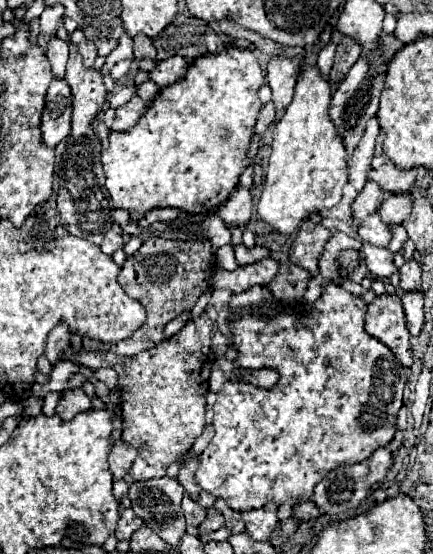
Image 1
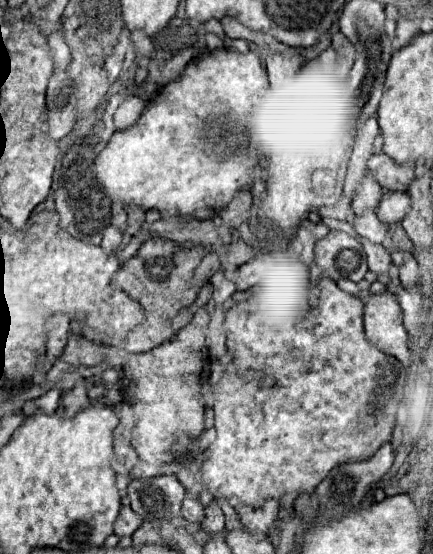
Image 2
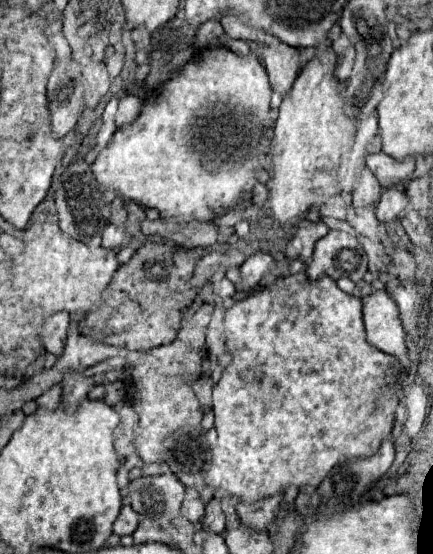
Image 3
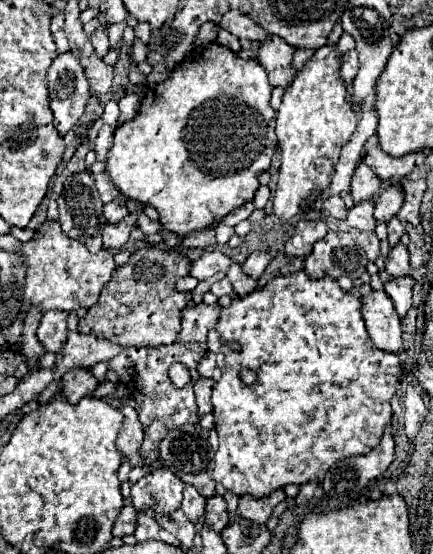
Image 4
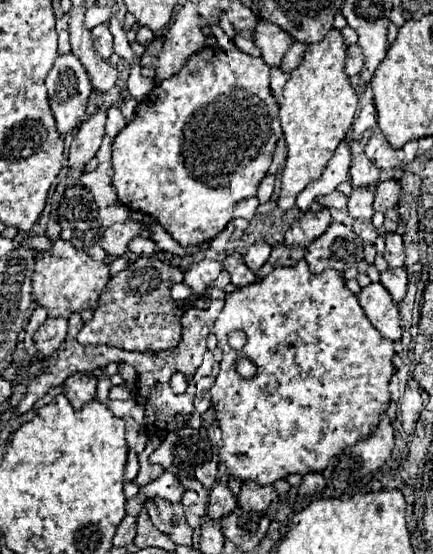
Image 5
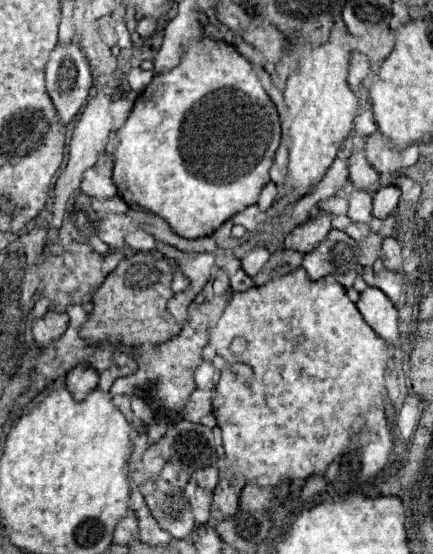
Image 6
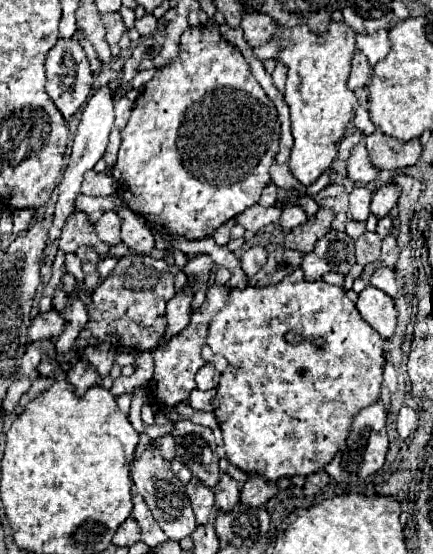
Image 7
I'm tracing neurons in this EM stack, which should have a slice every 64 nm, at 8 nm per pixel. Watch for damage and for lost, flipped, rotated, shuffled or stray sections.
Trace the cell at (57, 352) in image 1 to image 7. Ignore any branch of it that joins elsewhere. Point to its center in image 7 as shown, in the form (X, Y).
(48, 326)

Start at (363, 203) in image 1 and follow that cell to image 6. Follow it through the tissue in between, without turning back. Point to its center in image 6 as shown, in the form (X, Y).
(363, 176)

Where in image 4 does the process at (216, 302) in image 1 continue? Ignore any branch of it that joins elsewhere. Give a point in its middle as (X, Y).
(223, 287)

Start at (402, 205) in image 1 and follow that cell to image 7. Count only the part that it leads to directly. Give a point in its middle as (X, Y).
(384, 200)

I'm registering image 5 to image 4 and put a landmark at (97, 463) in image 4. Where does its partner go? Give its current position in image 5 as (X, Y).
(97, 470)

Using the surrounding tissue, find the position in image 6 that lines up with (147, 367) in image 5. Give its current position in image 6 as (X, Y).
(147, 360)

